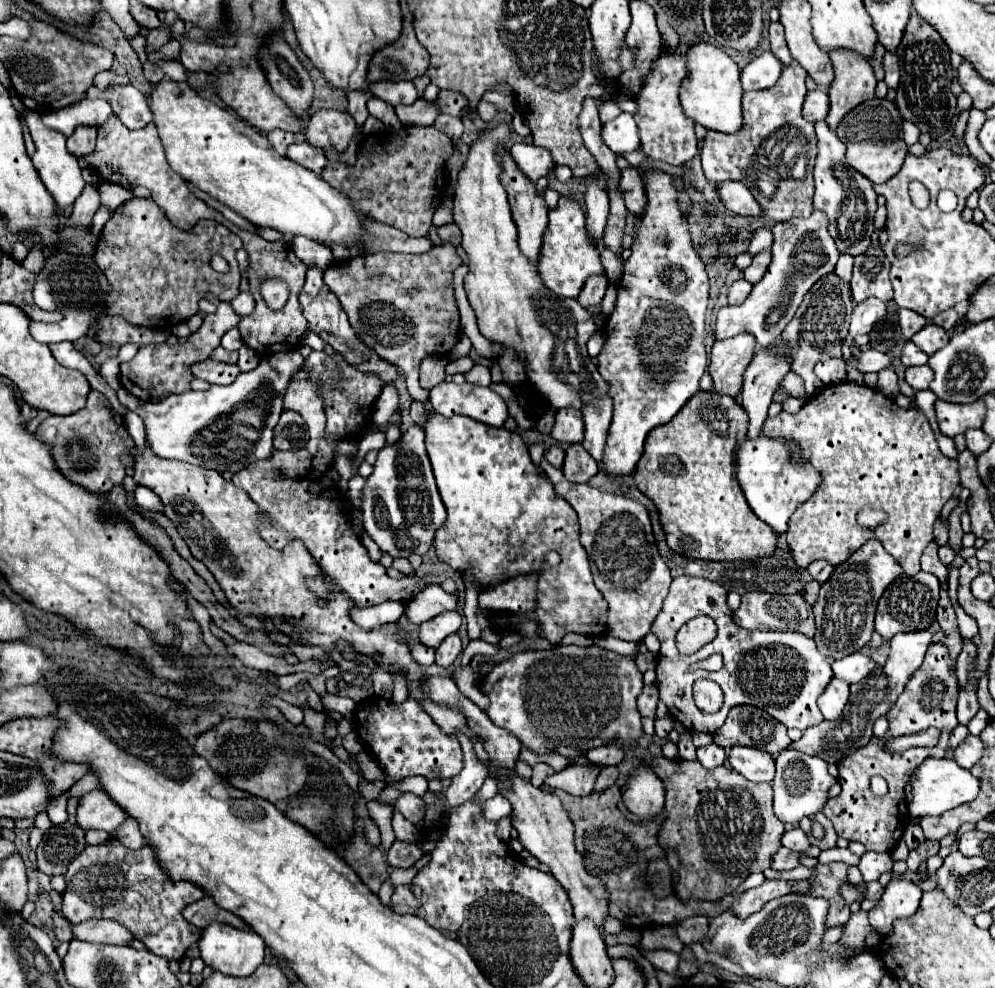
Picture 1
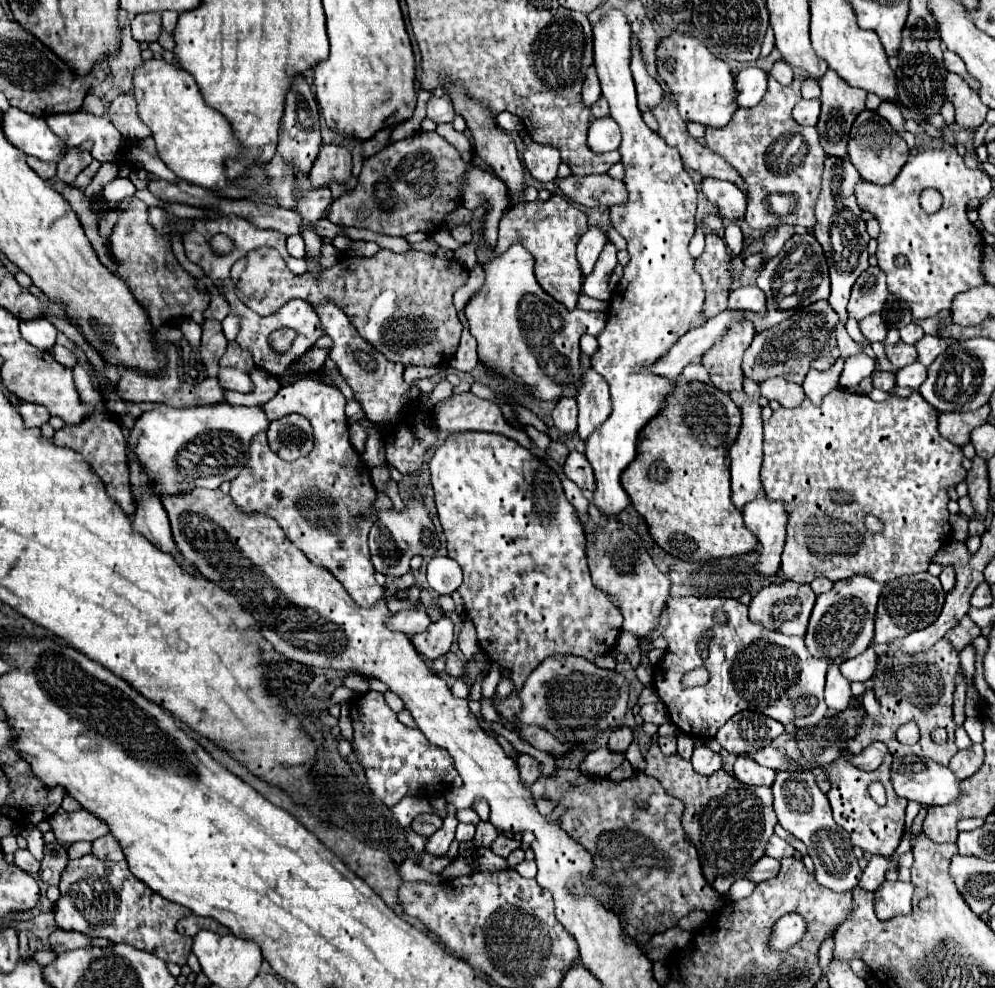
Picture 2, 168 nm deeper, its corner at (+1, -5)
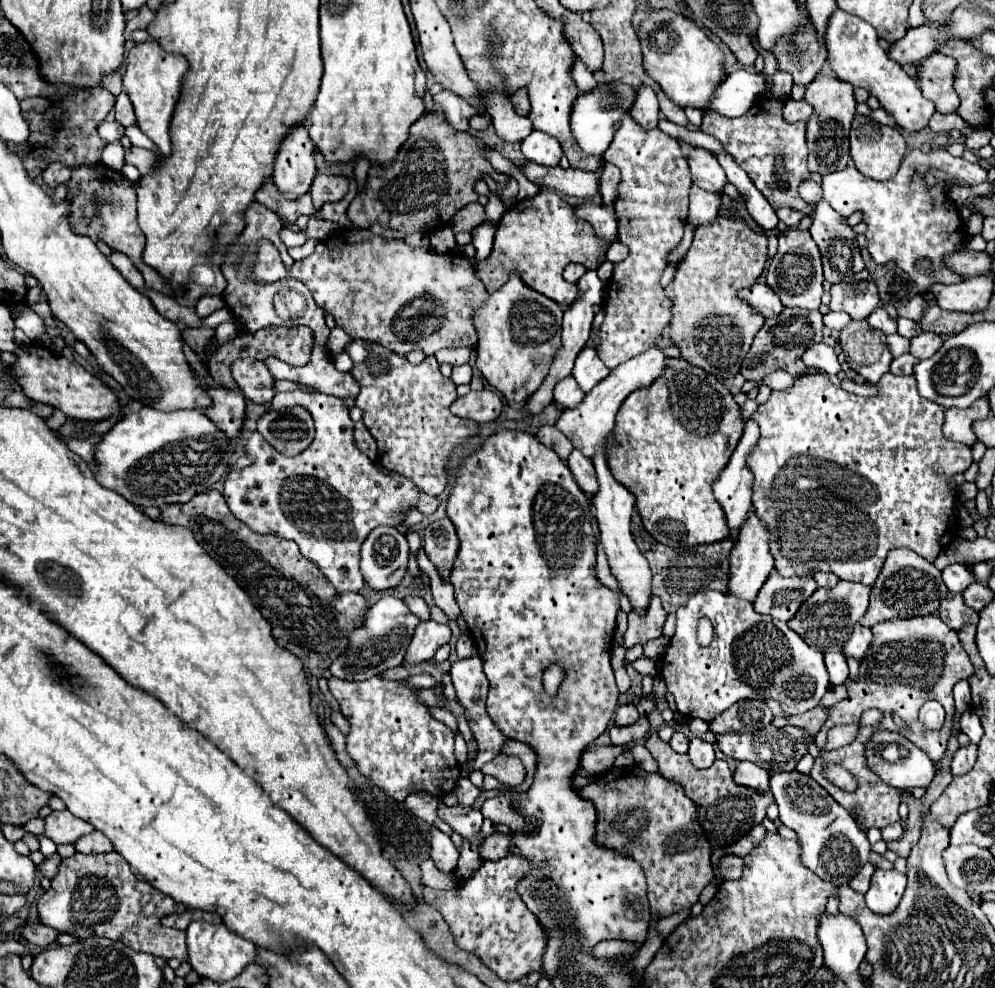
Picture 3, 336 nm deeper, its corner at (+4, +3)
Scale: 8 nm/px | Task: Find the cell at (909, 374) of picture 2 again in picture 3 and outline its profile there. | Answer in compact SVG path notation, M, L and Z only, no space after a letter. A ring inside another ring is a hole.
M910 353L902 355L902 357L896 357L892 363L890 363L890 373L894 375L912 375L912 367L918 363L918 359Z

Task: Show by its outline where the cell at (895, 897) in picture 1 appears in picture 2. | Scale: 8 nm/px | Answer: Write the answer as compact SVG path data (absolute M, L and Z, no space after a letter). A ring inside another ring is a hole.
M885 881L875 891L875 915L881 921L887 921L895 915L909 915L911 913L911 899L913 899L913 883L903 881Z

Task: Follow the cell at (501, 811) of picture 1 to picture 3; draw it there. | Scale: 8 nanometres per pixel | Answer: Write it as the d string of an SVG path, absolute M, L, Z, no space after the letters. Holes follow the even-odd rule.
M460 779L458 785L454 787L454 793L456 793L456 797L458 797L460 803L474 805L474 801L480 797L482 791L480 791L478 787L474 787L474 785L470 783L470 779Z

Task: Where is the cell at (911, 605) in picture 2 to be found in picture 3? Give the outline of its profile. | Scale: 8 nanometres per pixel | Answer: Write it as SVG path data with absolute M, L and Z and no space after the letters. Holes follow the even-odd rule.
M892 549L890 555L886 557L886 563L876 583L872 585L870 607L862 617L862 625L874 627L880 621L888 621L896 617L908 619L918 615L938 615L938 605L946 595L948 595L948 589L942 583L940 571L932 563L918 557L910 549Z

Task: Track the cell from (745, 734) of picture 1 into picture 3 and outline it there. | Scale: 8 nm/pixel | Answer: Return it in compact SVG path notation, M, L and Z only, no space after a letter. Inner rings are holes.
M744 699L734 703L722 715L718 715L710 723L710 731L714 735L722 733L754 733L770 725L774 719L772 711L764 701L758 699Z

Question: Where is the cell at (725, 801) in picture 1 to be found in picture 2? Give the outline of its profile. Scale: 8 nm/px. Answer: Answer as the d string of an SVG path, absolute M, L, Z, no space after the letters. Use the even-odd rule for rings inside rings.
M653 745L645 757L645 775L655 777L663 789L685 803L681 825L689 841L697 847L699 863L709 885L725 895L737 877L747 877L749 867L765 855L765 845L773 835L777 817L773 811L773 795L769 787L749 787L739 783L733 775L719 769L711 777L701 777L693 771L691 763L679 755L665 757Z

